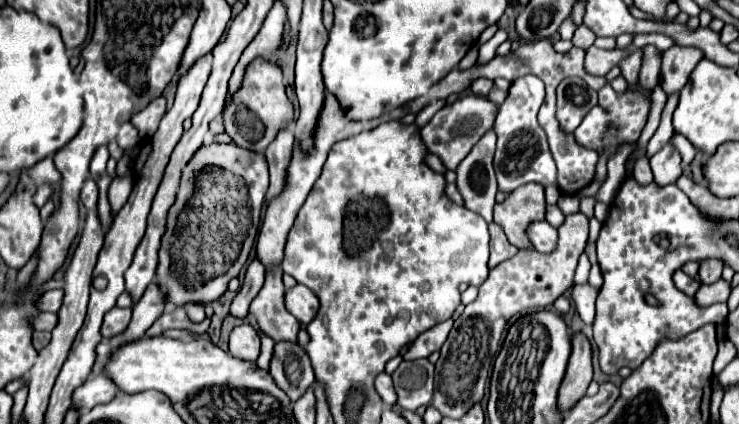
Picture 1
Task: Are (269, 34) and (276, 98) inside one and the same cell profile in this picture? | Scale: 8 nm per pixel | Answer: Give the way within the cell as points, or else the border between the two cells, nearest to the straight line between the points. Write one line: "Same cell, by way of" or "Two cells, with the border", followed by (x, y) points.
Two cells, with the border (227, 100), (241, 87), (245, 70), (250, 63), (255, 62), (258, 58), (277, 61)

